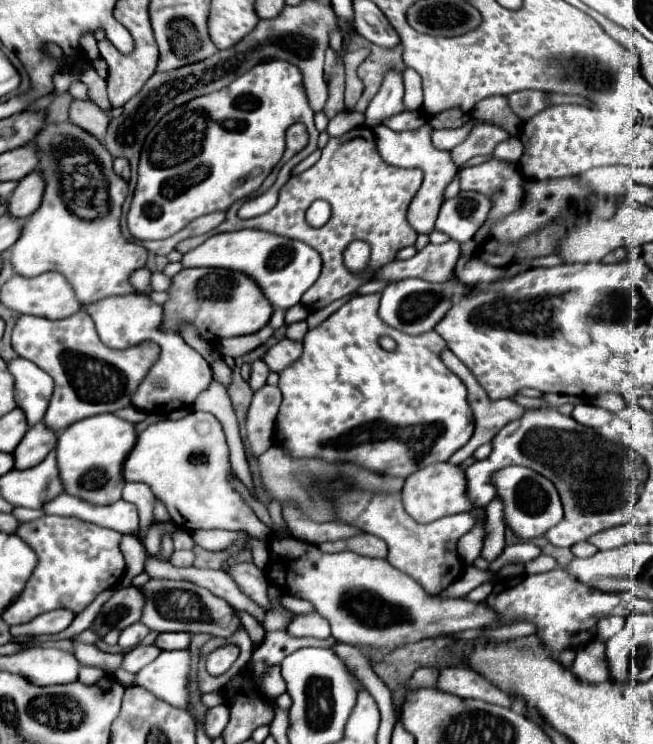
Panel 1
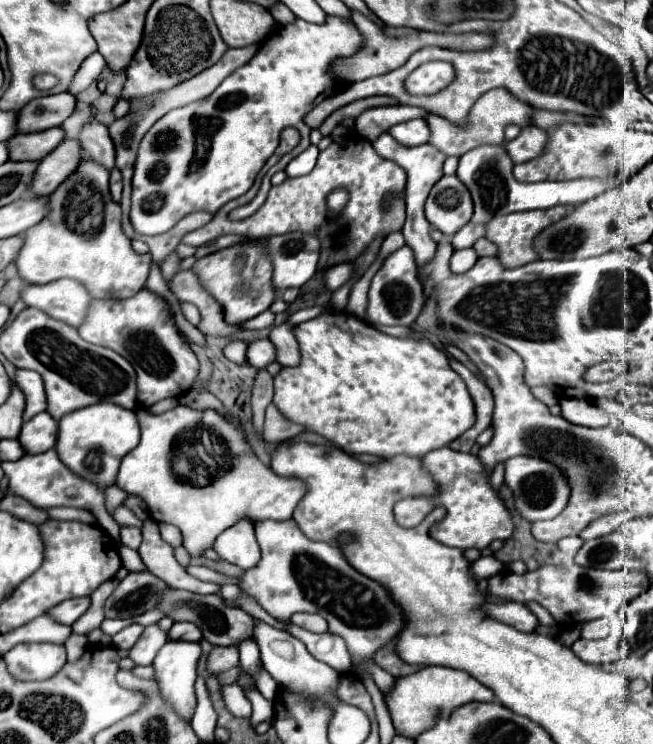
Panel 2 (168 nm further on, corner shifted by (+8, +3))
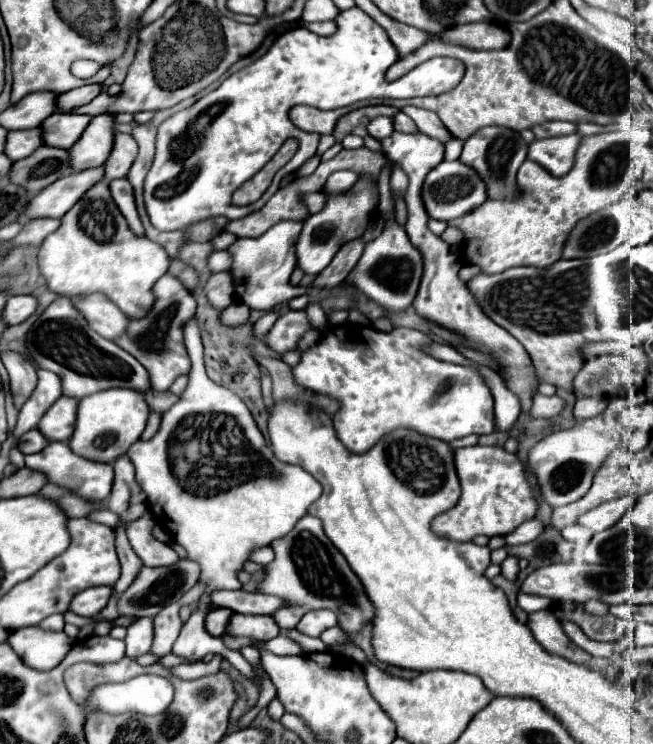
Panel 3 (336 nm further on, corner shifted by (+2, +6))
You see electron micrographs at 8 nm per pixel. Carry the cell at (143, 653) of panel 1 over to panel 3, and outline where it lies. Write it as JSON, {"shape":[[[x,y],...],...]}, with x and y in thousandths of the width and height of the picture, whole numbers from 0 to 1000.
{"shape":[[[260,812],[257,817],[248,817],[245,825],[236,828],[236,863],[233,863],[230,879],[236,882],[260,879],[263,866],[270,863],[273,849],[279,844],[273,820],[276,820],[276,812]]]}

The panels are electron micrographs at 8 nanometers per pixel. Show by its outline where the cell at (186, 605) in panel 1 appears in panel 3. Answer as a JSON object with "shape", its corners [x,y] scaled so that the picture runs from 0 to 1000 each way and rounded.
{"shape":[[[358,823],[349,833],[346,852],[377,855],[386,860],[417,860],[429,852],[429,844],[417,828],[374,828]]]}

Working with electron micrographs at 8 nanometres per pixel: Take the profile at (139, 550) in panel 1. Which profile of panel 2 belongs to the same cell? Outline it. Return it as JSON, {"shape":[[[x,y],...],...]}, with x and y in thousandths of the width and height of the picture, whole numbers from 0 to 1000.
{"shape":[[[77,603],[70,609],[58,609],[58,612],[37,612],[28,620],[6,620],[3,630],[12,641],[12,660],[18,660],[21,665],[31,665],[31,668],[43,671],[49,679],[64,681],[64,684],[70,684],[70,681],[116,681],[116,684],[141,687],[153,698],[153,708],[172,724],[178,724],[178,727],[184,724],[184,716],[181,716],[184,708],[172,698],[172,692],[165,692],[165,687],[159,681],[159,657],[150,655],[144,647],[135,647],[135,644],[119,641],[116,636],[110,636],[89,617],[86,603]]]}

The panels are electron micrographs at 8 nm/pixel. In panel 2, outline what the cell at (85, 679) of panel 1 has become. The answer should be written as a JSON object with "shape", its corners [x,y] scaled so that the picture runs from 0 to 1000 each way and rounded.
{"shape":[[[110,851],[110,853],[101,859],[98,870],[101,870],[101,875],[104,875],[104,888],[116,888],[116,886],[132,875],[135,859],[132,859],[132,853],[116,853],[116,851]]]}

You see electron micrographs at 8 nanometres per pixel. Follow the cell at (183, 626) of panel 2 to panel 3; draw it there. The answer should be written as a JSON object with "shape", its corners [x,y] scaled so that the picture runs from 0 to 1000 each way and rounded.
{"shape":[[[331,817],[331,820],[319,823],[312,841],[322,849],[322,855],[340,855],[343,852],[343,844],[346,844],[352,825],[355,823],[349,823],[349,817]]]}

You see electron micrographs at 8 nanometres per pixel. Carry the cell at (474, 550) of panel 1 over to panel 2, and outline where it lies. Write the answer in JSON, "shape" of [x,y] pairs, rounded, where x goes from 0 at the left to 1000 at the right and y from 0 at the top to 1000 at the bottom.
{"shape":[[[677,601],[677,603],[658,606],[649,614],[649,628],[662,636],[665,647],[674,655],[671,665],[668,665],[668,671],[628,668],[628,671],[609,673],[603,681],[609,706],[634,708],[655,692],[655,687],[677,679],[677,681],[683,681],[680,698],[658,708],[658,719],[668,727],[674,727],[686,735],[701,735],[701,738],[720,738],[720,735],[741,738],[757,724],[781,724],[781,719],[787,716],[784,692],[775,684],[775,679],[769,676],[763,660],[753,657],[750,638],[744,636],[732,612],[704,609],[704,606],[692,606],[689,601]]]}

